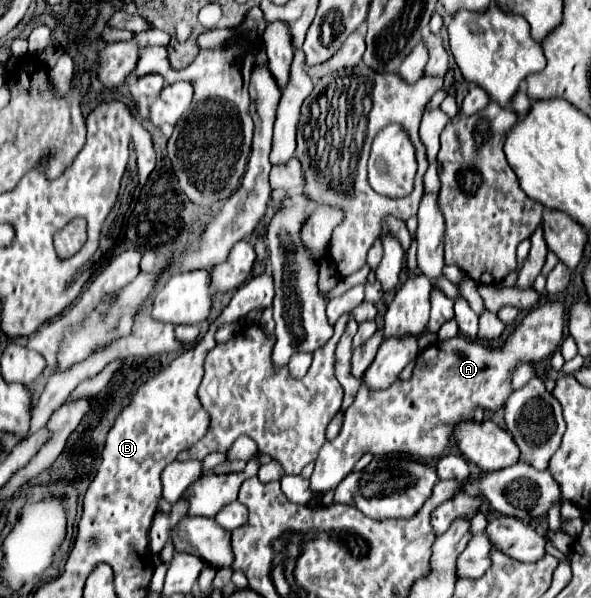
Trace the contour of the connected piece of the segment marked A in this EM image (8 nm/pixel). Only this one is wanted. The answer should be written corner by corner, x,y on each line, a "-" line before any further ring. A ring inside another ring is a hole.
546,302
546,304
540,304
538,308
534,308
532,312
528,312
528,314
522,318
522,322
516,326
516,330
512,332
512,336
510,336
508,342
504,344
504,348
488,348
488,346
484,346
484,344
474,344
472,340
468,340
468,338
464,338
464,336
456,336
456,338
452,338
452,340
436,342
436,344
432,344
430,348
426,348
426,350
418,356
418,364
416,364
414,374
412,374
412,378
410,378
408,382
396,380
396,382
394,382
386,392
382,392
382,390
368,390
368,386
362,384
360,390
358,390
358,394
356,394
356,398
354,398
354,402
352,402
352,406
344,412
344,426
342,426
340,434
338,434
332,442
326,442
326,444
322,446
320,456
318,456
318,460
316,460
316,468
314,468
312,476
310,476
310,488
312,488
316,494
324,494
326,490
334,488
338,482
342,482
342,480
352,472
352,466
354,466
354,464
356,464
356,462
358,462
366,452
370,452
370,454
374,454
374,456
386,456
386,454
410,454
412,458
420,458
420,460
430,460
430,458
434,458
434,456
440,456
440,454
446,450
448,442
450,442
450,436
452,436
452,428
454,428
454,424
456,424
458,420
472,418
476,406
482,406
482,408
488,408
488,410
498,410
498,408
502,408
504,402
506,402
506,398
510,396
510,390
508,390
508,372
510,372
510,368
516,366
516,364
522,364
522,362
538,362
538,360
550,356
550,354
558,348
558,344
560,344
560,340
562,340
562,328
564,328
564,308
562,308
562,304
560,304
560,302
-
392,398
398,398
398,400
396,400
396,406
388,406
388,400
392,400

